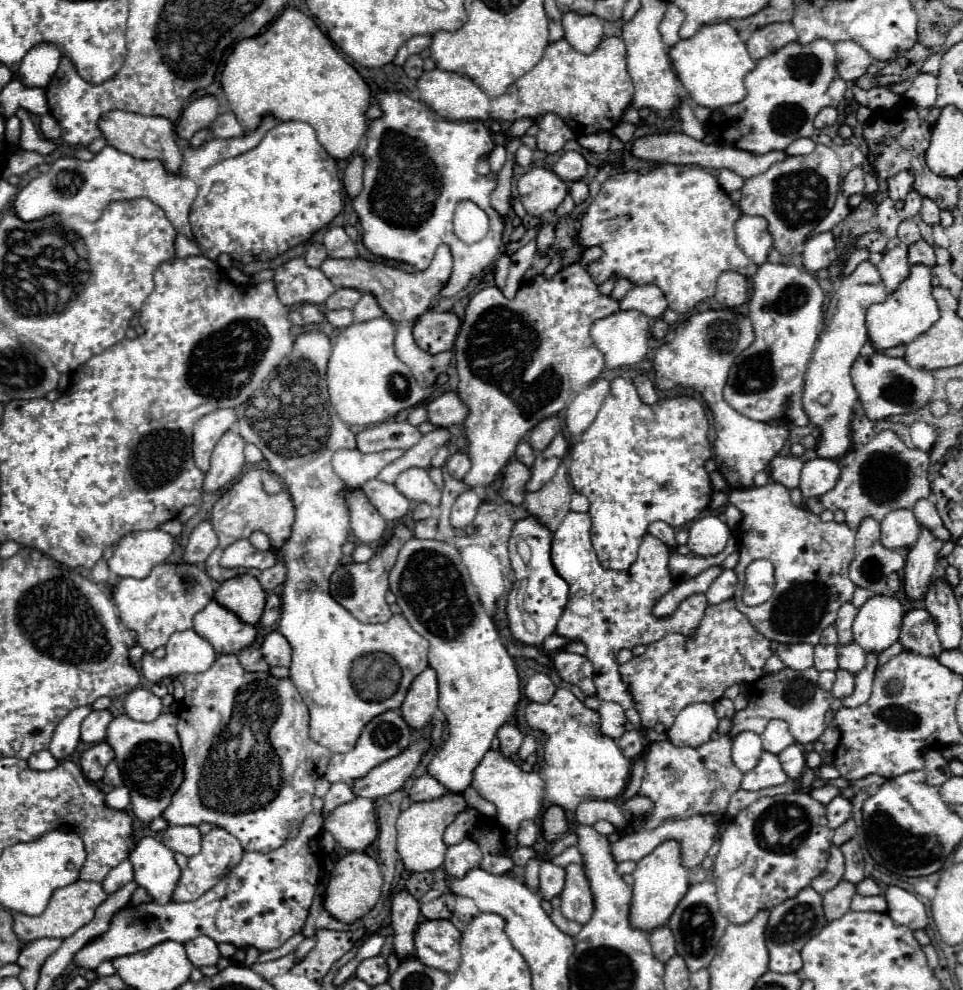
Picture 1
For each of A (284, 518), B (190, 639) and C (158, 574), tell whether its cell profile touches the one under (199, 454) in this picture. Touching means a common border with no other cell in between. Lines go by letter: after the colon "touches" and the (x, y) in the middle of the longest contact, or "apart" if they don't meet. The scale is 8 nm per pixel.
A: apart
B: apart
C: apart

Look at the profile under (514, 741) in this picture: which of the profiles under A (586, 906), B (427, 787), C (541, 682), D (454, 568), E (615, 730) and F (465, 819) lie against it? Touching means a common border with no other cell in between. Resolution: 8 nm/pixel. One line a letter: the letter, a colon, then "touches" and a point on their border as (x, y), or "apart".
A: apart
B: apart
C: apart
D: touches (502, 725)
E: apart
F: apart

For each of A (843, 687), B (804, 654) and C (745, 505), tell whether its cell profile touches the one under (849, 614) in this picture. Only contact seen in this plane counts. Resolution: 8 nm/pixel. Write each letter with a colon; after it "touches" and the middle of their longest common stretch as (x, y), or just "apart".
A: apart
B: apart
C: touches (838, 610)

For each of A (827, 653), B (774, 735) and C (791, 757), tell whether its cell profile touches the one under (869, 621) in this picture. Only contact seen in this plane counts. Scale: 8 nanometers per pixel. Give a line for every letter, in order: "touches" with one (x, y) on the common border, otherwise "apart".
A: apart
B: apart
C: apart

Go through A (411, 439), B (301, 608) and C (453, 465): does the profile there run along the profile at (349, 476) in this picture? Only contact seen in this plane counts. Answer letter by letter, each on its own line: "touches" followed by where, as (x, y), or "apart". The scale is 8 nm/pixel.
A: touches (379, 451)
B: touches (342, 480)
C: apart

